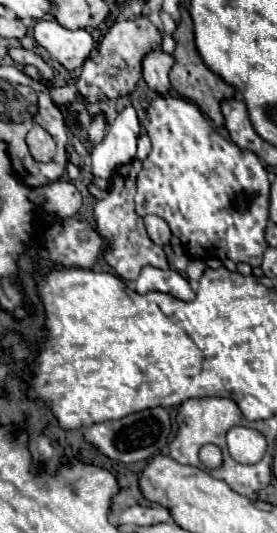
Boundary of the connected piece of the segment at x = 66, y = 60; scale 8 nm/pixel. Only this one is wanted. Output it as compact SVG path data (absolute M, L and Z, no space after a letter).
M37 21L35 39L69 71L81 67L93 49L93 37L89 31L69 31L57 21Z

